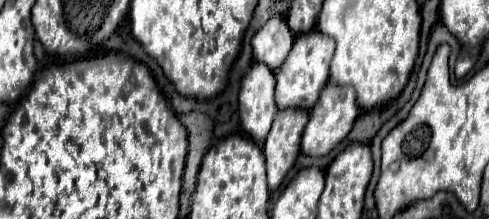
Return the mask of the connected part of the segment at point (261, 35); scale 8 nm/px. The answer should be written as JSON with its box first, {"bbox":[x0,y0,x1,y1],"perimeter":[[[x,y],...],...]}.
{"bbox":[252,16,294,70],"perimeter":[[[274,16],[252,38],[254,60],[260,60],[262,64],[268,64],[268,68],[276,70],[280,64],[284,64],[292,42],[294,34],[288,28],[286,20],[282,16]]]}

